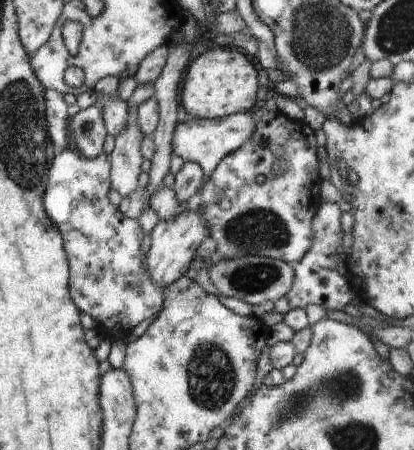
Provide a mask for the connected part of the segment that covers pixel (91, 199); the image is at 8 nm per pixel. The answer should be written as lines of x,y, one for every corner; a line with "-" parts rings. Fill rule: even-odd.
64,150
55,155
45,190
45,210
62,236
70,268
68,287
73,302
80,312
99,322
96,330
105,339
113,341
124,340
137,324
157,316
162,309
164,290
154,285
153,277
150,277
143,262
141,240
145,234
138,220
127,218
109,202
110,162
110,154
105,152
94,159
85,158
77,150

